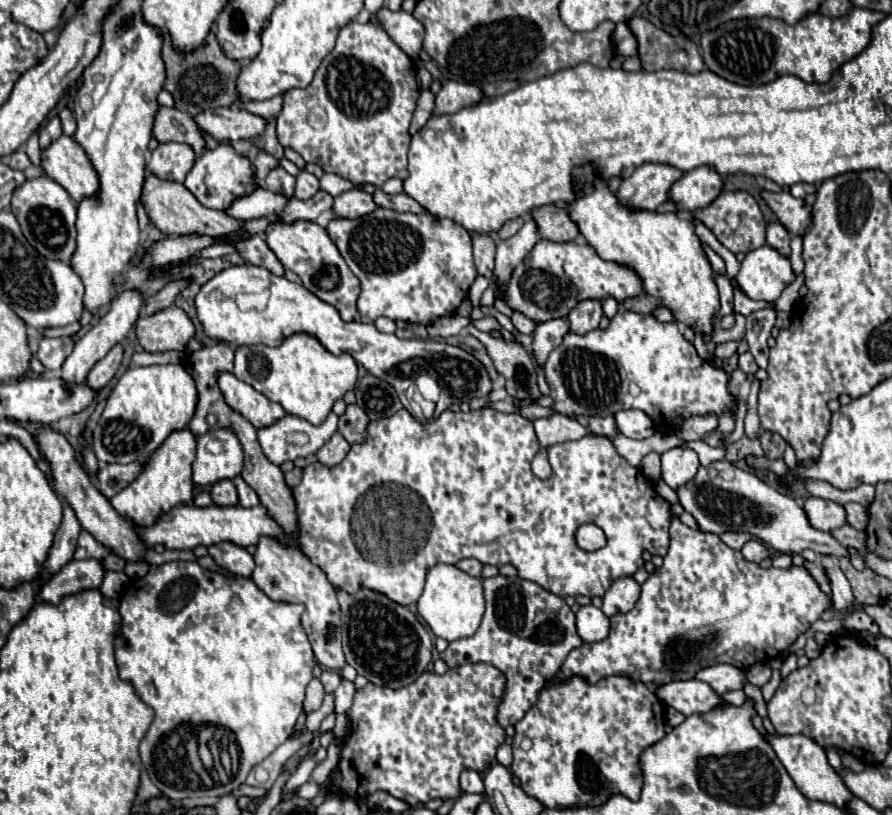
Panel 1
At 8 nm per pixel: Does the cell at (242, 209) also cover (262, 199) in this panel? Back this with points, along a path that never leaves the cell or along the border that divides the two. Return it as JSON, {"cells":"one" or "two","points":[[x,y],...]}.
{"cells":"one","points":[[252,207]]}

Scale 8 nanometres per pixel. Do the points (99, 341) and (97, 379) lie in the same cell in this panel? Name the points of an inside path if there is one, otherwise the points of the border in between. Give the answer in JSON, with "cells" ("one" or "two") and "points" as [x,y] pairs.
{"cells":"two","points":[[85,383],[87,375],[94,367],[94,364],[102,360],[116,344],[123,343]]}

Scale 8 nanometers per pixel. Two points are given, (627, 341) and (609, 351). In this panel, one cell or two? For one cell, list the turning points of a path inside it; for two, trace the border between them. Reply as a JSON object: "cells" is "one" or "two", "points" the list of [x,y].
{"cells":"one","points":[[621,350]]}

